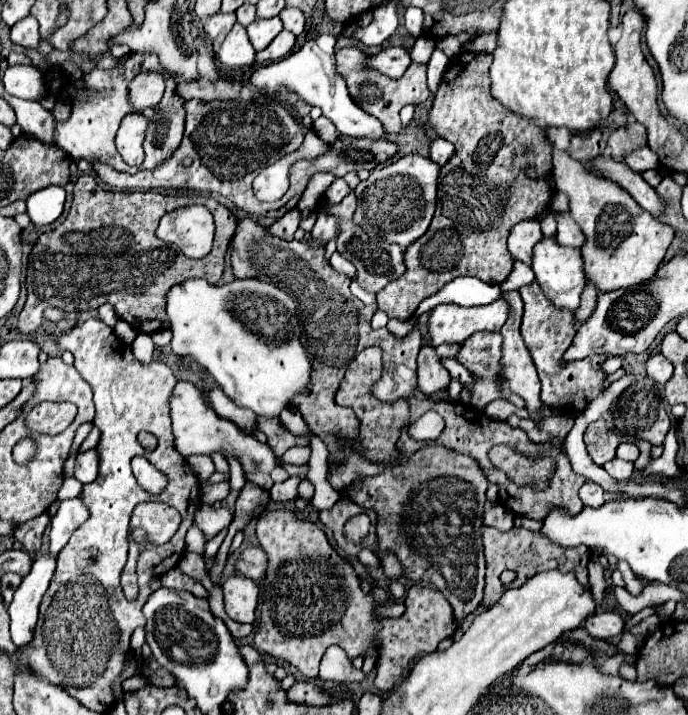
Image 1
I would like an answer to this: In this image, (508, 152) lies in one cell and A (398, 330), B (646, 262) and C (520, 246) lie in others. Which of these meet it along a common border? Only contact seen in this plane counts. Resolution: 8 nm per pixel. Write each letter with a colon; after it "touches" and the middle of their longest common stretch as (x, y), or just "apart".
A: touches (399, 318)
B: touches (552, 168)
C: touches (509, 234)

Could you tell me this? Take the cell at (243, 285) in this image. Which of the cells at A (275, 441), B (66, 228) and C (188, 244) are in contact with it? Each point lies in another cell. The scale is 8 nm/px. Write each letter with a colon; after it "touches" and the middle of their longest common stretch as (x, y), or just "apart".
A: touches (267, 417)
B: touches (180, 283)
C: apart

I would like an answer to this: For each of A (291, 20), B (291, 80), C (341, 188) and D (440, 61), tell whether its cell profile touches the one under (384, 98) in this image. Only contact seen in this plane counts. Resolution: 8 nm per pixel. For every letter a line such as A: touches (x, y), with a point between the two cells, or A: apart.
A: apart
B: touches (353, 100)
C: apart
D: touches (427, 80)

